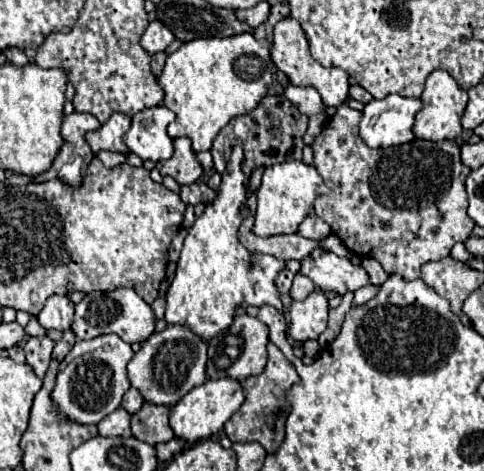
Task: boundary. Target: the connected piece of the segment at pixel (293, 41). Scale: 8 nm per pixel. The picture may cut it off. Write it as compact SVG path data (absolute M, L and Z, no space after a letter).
M286 17L286 19L276 23L272 59L274 59L276 67L282 69L294 85L298 85L298 87L314 87L320 93L326 107L340 107L342 103L350 101L348 73L344 73L342 69L326 69L318 61L312 59L308 39L304 37L304 29L300 27L300 23L294 17Z

